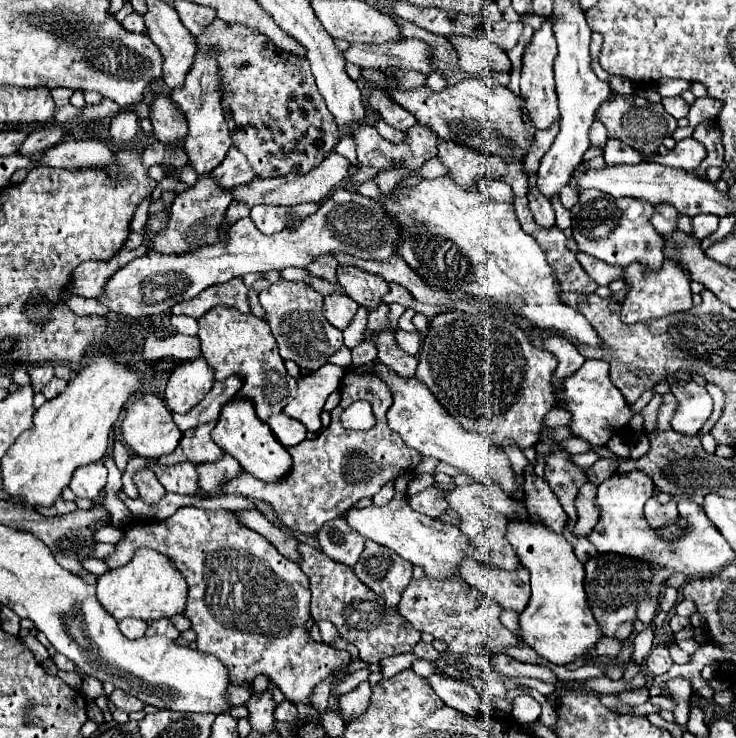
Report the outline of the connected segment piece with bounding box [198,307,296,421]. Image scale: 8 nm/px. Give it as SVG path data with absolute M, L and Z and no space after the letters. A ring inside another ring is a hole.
M214 307L198 321L198 337L202 345L202 357L214 367L216 381L224 381L230 375L242 379L242 389L236 393L238 399L248 399L260 421L282 413L284 405L296 395L296 379L288 375L284 359L278 355L278 345L270 333L270 327L256 315L242 315L232 307ZM264 385L264 395L262 395Z

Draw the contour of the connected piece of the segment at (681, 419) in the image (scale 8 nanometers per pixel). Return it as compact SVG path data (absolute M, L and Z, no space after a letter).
M680 381L672 387L672 393L678 397L678 411L672 417L672 427L680 433L694 435L704 425L712 413L712 397L708 391L694 381Z

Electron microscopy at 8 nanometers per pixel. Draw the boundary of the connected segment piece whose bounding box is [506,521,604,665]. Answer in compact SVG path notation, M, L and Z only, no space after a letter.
M512 521L506 539L520 557L520 563L530 571L532 581L532 597L528 607L520 613L522 641L554 665L592 659L592 651L604 633L588 609L584 591L584 565L574 555L572 545L562 535L550 533L546 527L532 525L530 521Z

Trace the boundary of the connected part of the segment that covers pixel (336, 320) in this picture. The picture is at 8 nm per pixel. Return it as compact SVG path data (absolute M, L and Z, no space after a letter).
M328 295L328 297L324 297L324 305L322 305L324 317L338 329L348 327L356 309L358 309L358 305L352 299L348 299L346 295Z

